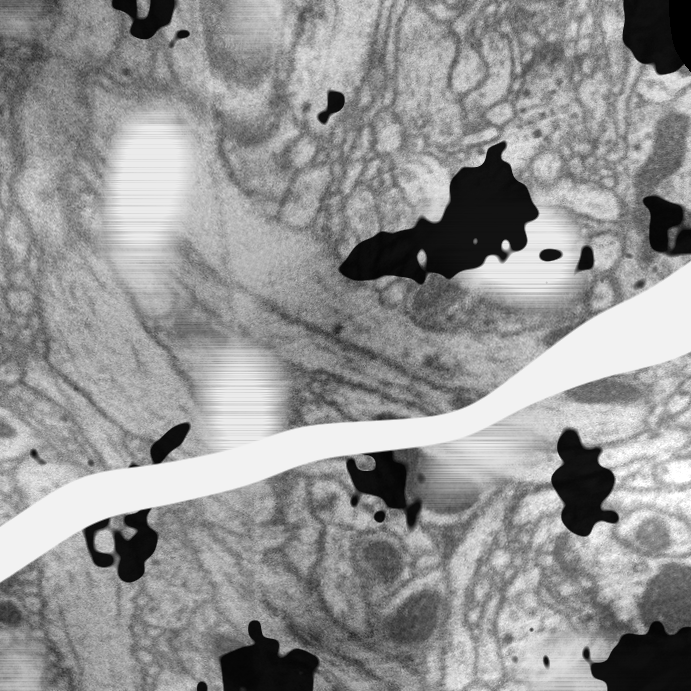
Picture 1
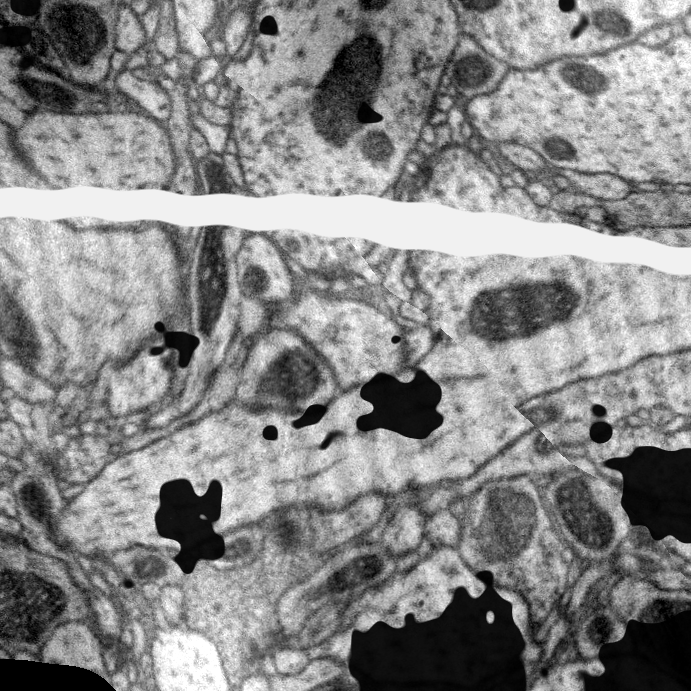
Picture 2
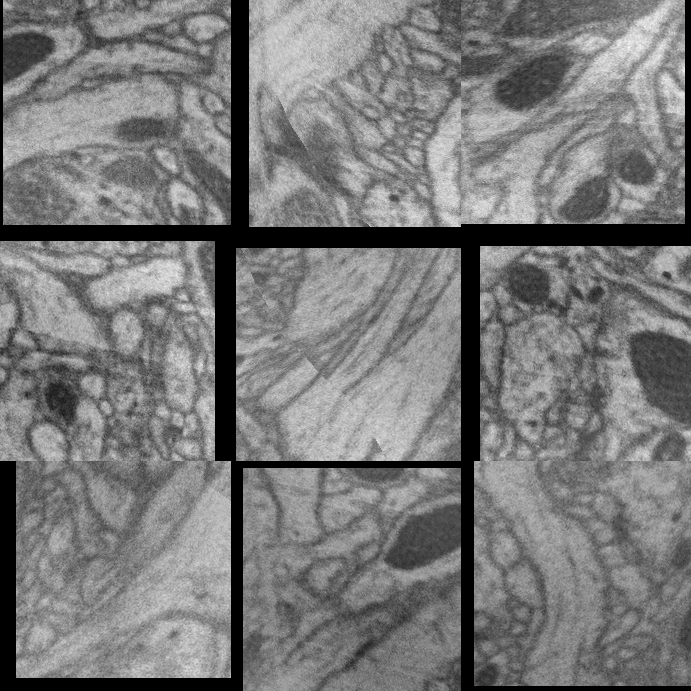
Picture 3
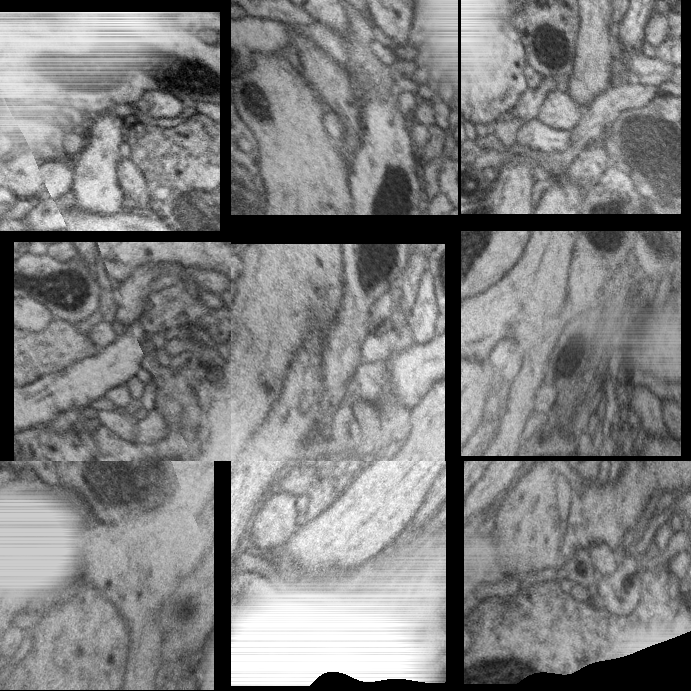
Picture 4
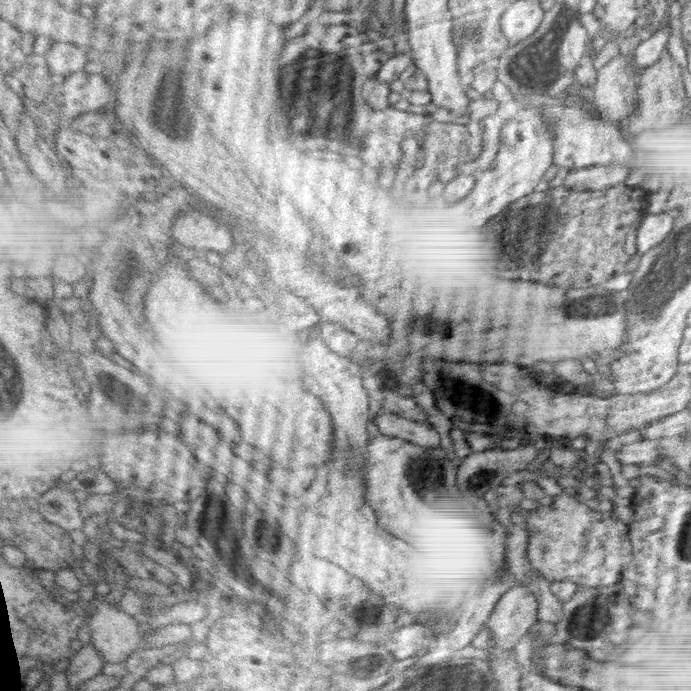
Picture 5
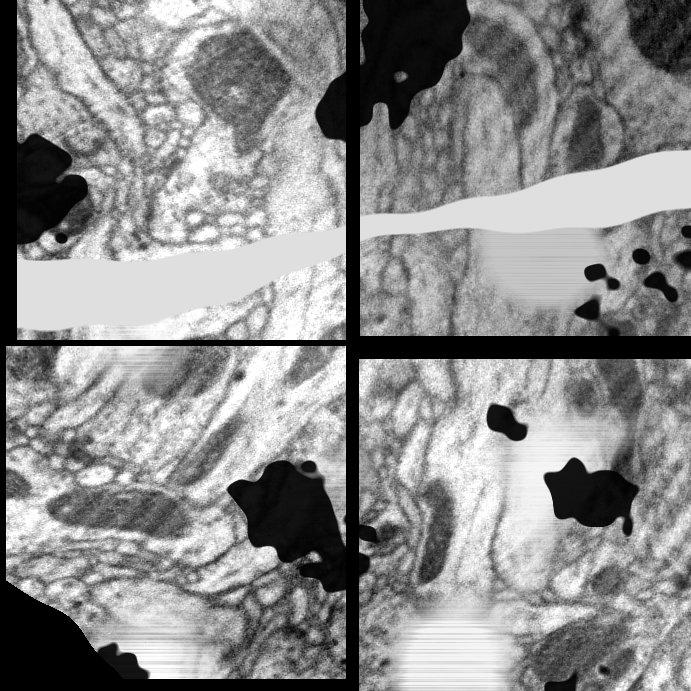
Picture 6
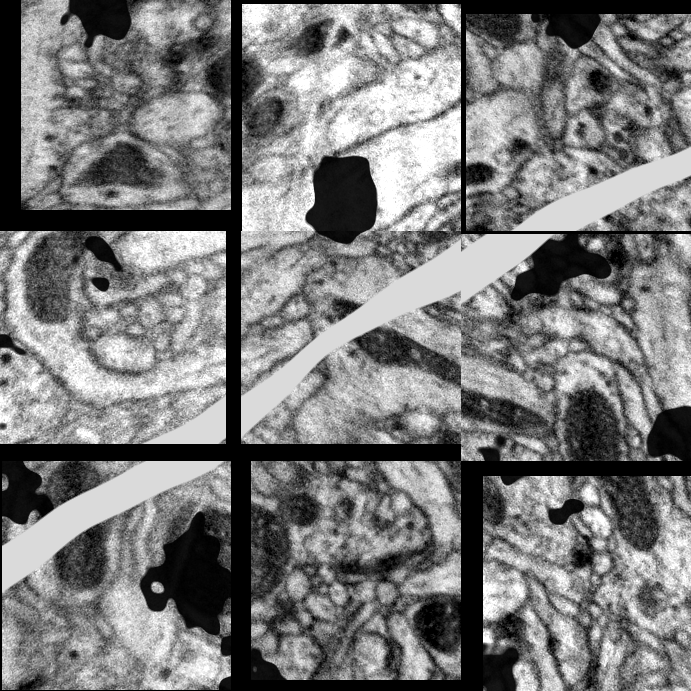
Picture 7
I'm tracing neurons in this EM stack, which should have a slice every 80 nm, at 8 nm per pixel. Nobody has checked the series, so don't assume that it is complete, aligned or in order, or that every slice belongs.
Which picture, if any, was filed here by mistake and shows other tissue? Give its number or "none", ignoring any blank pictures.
2

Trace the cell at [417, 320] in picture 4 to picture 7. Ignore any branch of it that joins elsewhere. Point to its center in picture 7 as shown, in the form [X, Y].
[409, 230]

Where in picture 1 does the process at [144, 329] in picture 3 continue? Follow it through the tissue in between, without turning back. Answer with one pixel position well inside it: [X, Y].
[549, 167]

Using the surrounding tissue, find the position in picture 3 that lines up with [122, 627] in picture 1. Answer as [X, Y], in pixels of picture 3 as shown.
[602, 660]

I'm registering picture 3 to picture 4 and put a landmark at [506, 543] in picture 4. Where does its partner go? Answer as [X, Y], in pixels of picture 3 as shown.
[334, 312]

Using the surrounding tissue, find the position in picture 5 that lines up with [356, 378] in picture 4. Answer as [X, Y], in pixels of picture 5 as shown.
[346, 334]

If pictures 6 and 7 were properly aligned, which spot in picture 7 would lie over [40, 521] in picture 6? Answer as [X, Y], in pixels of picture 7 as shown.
[669, 545]

